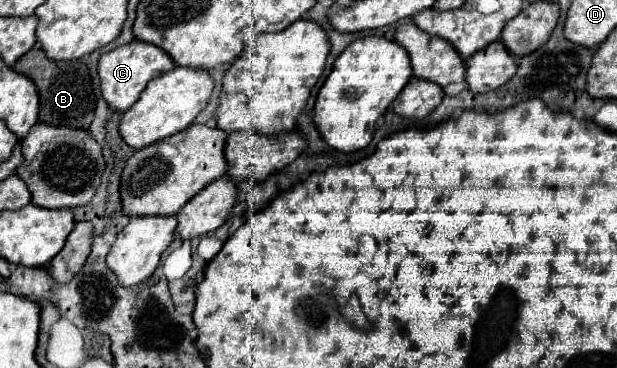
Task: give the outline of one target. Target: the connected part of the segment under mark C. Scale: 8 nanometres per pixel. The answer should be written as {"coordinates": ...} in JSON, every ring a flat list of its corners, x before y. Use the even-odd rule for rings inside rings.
{"coordinates":[[132,40,130,44,124,44,124,46,100,56,98,76,102,80,102,96,110,104,110,108,126,112,138,100,140,92,148,86,150,80,172,70,174,66,176,64,172,64,172,58,168,56,168,52,164,52,152,44,144,44,142,40]]}

